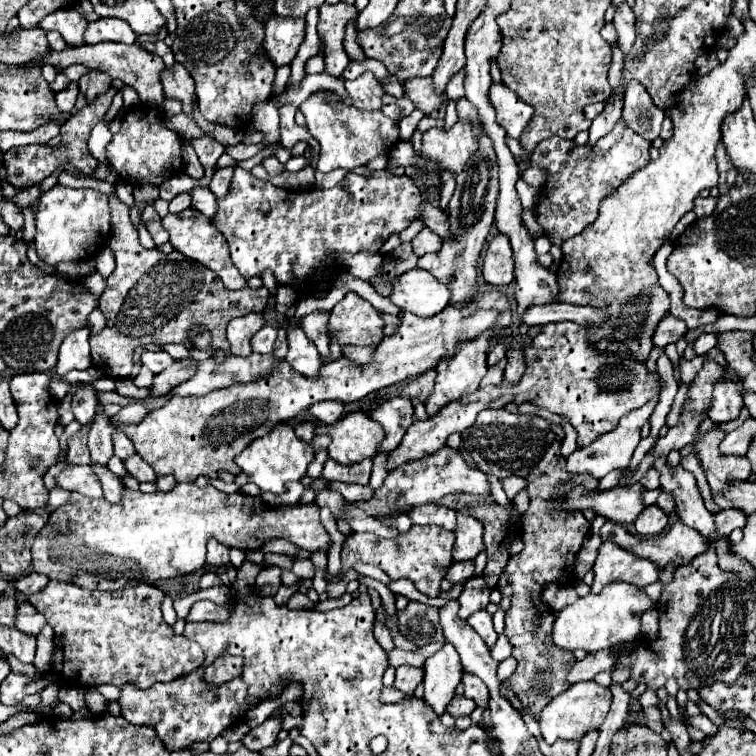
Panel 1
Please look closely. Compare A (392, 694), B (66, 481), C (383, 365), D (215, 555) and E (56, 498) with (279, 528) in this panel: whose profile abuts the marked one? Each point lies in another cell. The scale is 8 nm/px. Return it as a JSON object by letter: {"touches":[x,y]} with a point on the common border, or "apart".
{"A":"apart","B":{"touches":[86,495]},"C":{"touches":[185,482]},"D":{"touches":[217,540]},"E":{"touches":[63,503]}}

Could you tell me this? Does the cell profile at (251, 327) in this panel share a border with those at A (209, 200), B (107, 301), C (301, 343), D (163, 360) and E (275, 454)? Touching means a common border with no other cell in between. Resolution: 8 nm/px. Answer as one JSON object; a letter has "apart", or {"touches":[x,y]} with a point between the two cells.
{"A":"apart","B":{"touches":[240,316]},"C":"apart","D":"apart","E":"apart"}

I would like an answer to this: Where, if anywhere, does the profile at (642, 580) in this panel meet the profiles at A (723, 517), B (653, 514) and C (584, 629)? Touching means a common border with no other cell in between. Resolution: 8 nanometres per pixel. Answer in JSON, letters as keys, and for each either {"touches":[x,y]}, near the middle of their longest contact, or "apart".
{"A":"apart","B":"apart","C":{"touches":[618,581]}}

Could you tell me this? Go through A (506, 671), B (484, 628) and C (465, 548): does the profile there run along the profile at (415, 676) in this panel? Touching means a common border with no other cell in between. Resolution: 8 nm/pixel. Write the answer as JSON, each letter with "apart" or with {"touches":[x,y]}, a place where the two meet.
{"A":"apart","B":"apart","C":"apart"}

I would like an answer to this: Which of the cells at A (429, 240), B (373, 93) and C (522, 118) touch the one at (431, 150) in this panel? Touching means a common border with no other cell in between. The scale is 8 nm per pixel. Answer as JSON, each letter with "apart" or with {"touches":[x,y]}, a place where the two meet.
{"A":"apart","B":"apart","C":"apart"}

